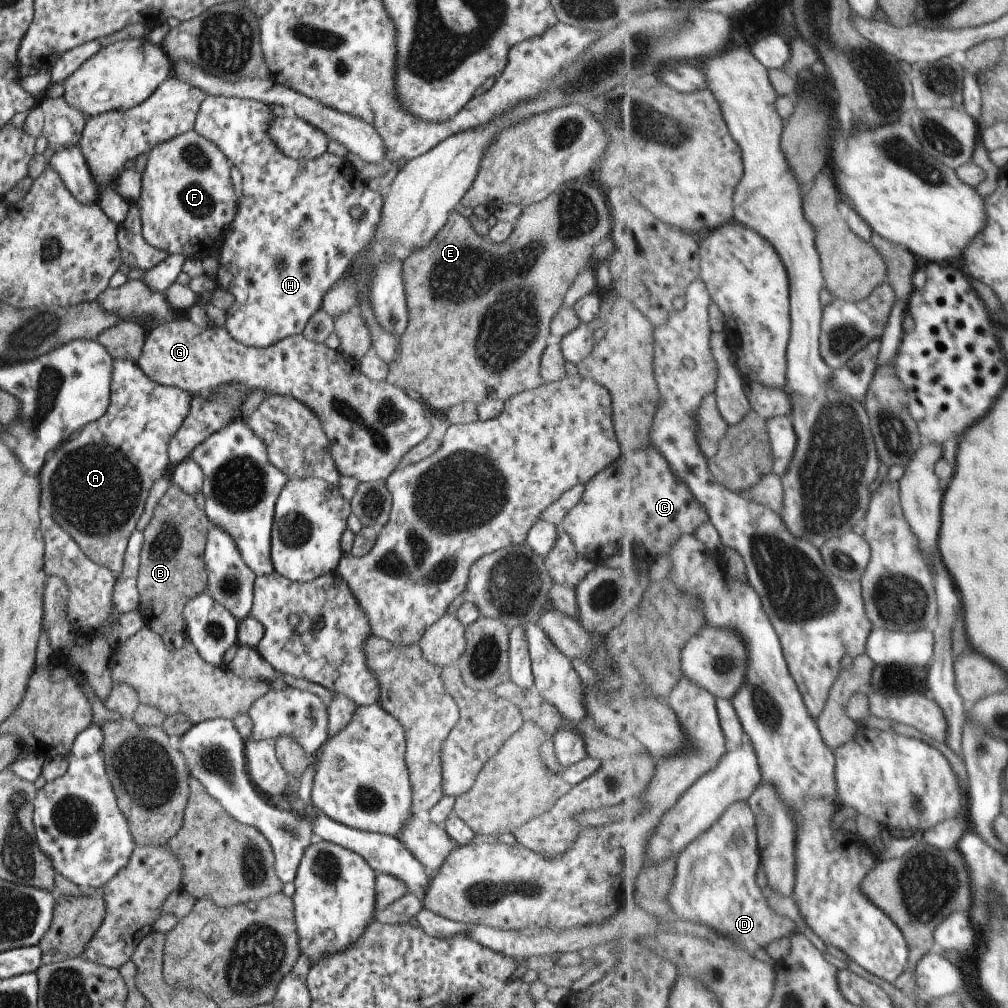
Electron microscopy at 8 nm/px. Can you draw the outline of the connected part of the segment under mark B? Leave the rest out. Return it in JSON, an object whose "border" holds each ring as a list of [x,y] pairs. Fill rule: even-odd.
{"border":[[[173,483],[156,499],[151,520],[141,532],[143,542],[136,576],[137,608],[149,631],[159,636],[167,632],[183,634],[185,603],[205,588],[202,556],[210,522],[205,512],[195,505],[193,496],[179,490]]]}

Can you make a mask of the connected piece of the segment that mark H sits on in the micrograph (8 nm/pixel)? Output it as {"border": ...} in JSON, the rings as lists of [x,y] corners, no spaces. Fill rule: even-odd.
{"border":[[[206,95],[201,102],[197,116],[194,120],[193,130],[212,142],[228,160],[231,166],[237,168],[242,178],[241,198],[237,204],[236,213],[231,221],[229,229],[224,235],[222,247],[218,251],[218,269],[216,270],[215,284],[221,289],[230,292],[234,296],[234,302],[225,311],[224,329],[237,342],[243,343],[243,346],[261,347],[275,344],[282,338],[289,335],[298,335],[303,330],[305,322],[309,320],[309,316],[315,314],[320,308],[321,297],[326,290],[329,290],[342,275],[346,272],[348,265],[354,260],[355,256],[366,246],[372,239],[374,226],[378,221],[378,214],[382,205],[382,194],[377,191],[370,190],[365,181],[359,178],[359,175],[353,170],[349,161],[344,158],[327,153],[325,151],[320,157],[310,161],[303,159],[292,159],[285,156],[275,143],[272,142],[268,133],[268,124],[273,118],[273,113],[266,104],[253,99],[240,99],[235,97],[224,97],[223,95]],[[353,207],[360,207],[361,216],[353,218],[349,211]]]}

